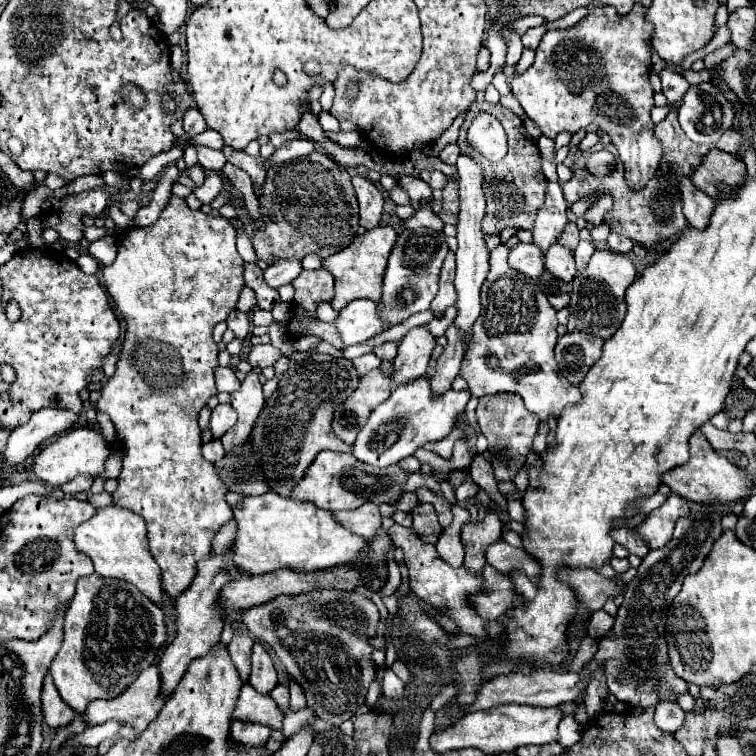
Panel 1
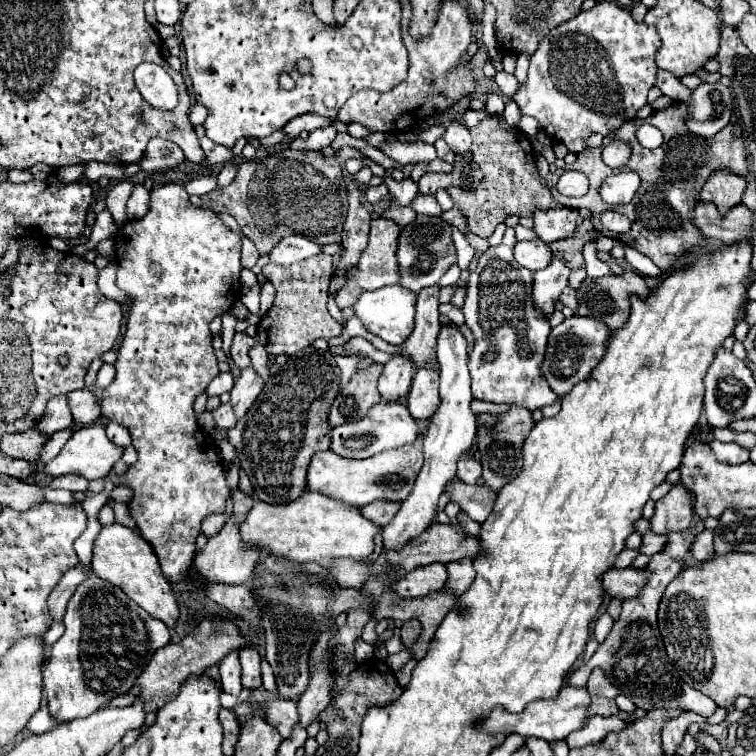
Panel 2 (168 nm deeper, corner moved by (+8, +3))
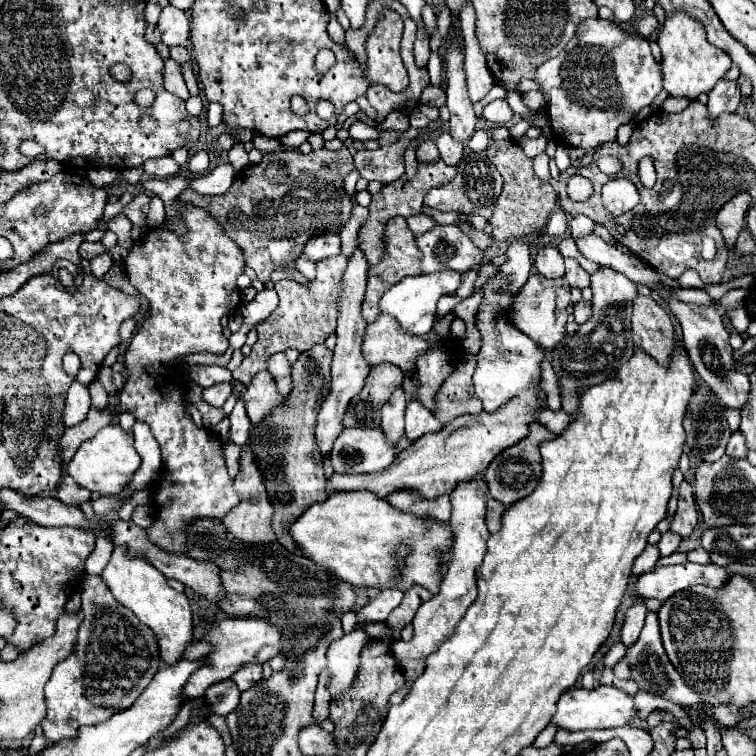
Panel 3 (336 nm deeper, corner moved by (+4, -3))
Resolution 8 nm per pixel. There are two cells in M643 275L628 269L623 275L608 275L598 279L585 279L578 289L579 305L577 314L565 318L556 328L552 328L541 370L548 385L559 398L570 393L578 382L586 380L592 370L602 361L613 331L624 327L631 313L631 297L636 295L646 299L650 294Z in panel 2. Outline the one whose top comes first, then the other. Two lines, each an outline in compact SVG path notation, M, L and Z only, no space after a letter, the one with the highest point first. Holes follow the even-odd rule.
M628 269L621 276L610 274L594 280L587 278L584 280L584 283L581 283L581 288L578 289L577 299L579 305L577 315L597 318L604 322L604 325L608 326L610 330L616 331L620 327L624 327L629 320L631 297L636 295L639 298L646 299L650 292L643 275L632 269Z
M577 314L571 318L565 318L559 326L551 329L541 370L548 385L560 399L570 393L578 382L586 380L592 370L598 366L612 336L613 331L605 326L604 322L591 316Z

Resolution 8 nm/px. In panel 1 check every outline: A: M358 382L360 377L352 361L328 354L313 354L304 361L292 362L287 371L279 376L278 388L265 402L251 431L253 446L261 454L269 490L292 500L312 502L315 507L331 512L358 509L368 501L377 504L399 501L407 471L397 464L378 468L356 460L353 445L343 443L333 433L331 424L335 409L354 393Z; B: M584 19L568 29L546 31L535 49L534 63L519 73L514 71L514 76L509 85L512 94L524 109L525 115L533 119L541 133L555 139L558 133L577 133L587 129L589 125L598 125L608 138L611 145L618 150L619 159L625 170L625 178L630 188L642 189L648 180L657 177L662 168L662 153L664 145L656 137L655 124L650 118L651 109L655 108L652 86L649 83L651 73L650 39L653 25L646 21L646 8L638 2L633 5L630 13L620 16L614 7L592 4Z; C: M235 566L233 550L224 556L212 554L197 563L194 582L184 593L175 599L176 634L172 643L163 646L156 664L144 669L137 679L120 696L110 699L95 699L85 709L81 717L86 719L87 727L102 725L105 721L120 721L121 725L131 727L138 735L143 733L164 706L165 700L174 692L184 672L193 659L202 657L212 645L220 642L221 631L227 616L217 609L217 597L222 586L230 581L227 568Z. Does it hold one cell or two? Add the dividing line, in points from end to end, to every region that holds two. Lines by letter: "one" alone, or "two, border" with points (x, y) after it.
A: two, border (352, 454), (328, 449), (322, 450), (311, 461), (299, 481), (291, 489), (289, 497)
B: one
C: two, border (156, 664), (160, 681), (159, 695), (164, 700)

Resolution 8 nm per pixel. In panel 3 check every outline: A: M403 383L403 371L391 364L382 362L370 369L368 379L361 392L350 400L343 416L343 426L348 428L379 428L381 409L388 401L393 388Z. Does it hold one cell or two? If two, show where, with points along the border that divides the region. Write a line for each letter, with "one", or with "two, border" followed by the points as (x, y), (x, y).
A: one

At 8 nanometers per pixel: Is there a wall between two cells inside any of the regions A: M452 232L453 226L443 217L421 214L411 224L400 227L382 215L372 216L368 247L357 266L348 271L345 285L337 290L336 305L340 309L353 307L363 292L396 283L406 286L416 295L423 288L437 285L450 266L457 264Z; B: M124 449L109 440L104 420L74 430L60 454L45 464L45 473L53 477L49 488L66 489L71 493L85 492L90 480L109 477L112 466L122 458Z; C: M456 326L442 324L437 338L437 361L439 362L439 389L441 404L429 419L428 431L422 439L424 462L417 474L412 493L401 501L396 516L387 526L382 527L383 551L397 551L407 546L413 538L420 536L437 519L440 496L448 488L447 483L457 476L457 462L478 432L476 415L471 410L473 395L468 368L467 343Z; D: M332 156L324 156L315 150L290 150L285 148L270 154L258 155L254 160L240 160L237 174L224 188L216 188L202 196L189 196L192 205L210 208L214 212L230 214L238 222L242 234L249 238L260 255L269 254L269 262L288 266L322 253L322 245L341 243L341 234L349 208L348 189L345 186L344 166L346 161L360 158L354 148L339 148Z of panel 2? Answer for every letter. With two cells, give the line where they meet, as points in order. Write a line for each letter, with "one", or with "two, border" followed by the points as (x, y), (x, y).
A: two, border (401, 227), (396, 250), (396, 261), (399, 265), (399, 282)
B: two, border (53, 477), (65, 473), (78, 473), (88, 481)
C: one
D: two, border (321, 245), (303, 234), (292, 233), (284, 236), (269, 253)

